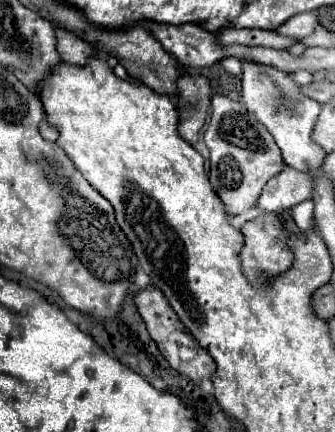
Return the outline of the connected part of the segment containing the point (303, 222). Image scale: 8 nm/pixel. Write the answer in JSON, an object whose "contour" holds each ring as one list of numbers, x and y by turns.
{"contour":[[306,200,302,204,296,204,292,208,292,218,296,222,296,226,302,230,302,232,308,232,314,228,314,202,312,200]]}

